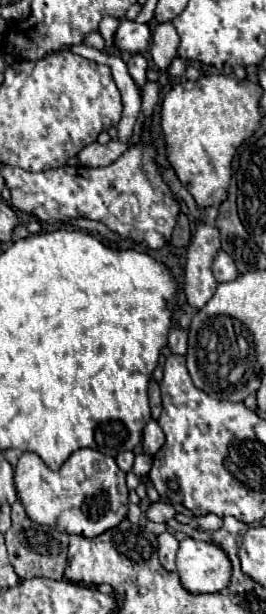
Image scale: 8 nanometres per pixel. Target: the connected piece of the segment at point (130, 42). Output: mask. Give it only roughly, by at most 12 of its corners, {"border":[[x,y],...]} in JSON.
{"border":[[121,19],[115,47],[145,53],[151,41],[147,23]]}

